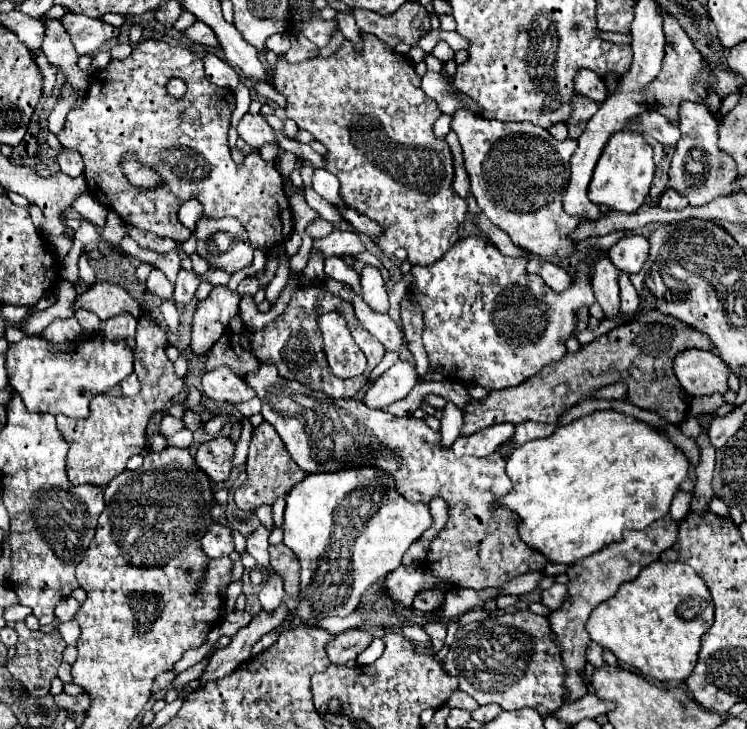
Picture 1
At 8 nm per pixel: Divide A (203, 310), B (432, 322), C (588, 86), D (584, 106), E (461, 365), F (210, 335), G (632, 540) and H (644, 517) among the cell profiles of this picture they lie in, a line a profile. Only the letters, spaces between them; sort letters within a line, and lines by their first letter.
A F
B E
C
D
G
H

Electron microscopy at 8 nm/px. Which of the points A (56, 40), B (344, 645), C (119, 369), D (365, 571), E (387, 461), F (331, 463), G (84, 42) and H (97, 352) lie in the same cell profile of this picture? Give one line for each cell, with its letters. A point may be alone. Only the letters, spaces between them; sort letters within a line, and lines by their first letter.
A
B
C H
D
E F
G

